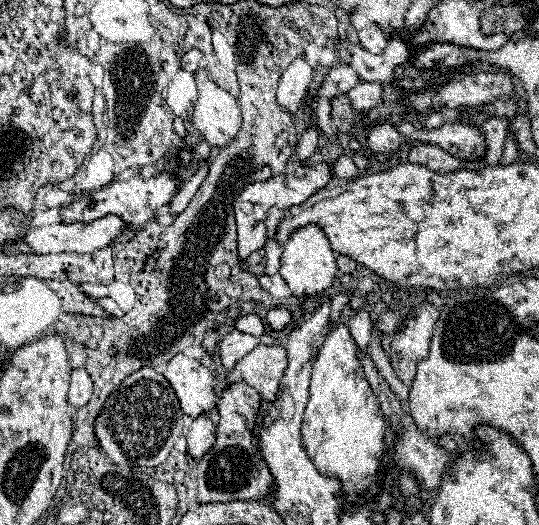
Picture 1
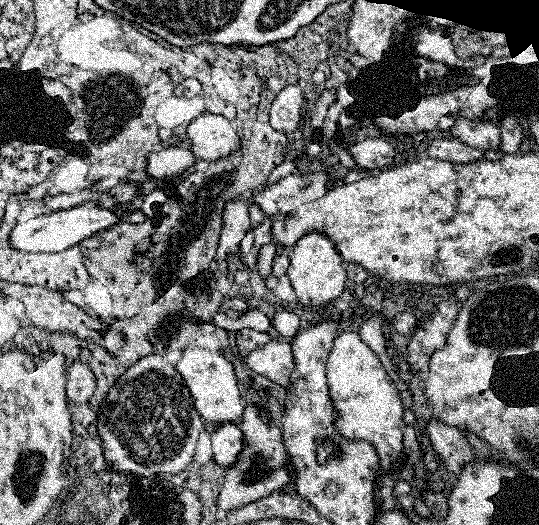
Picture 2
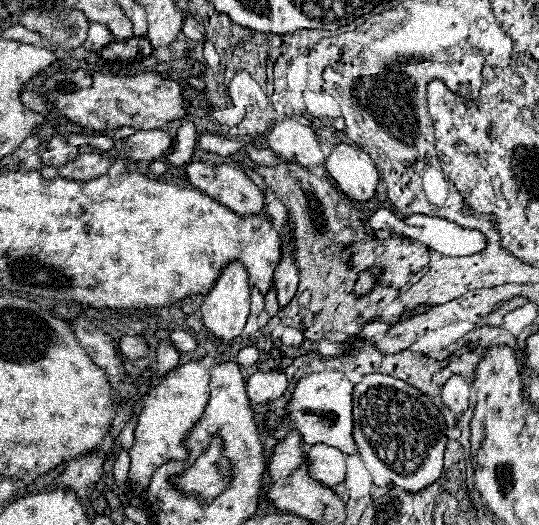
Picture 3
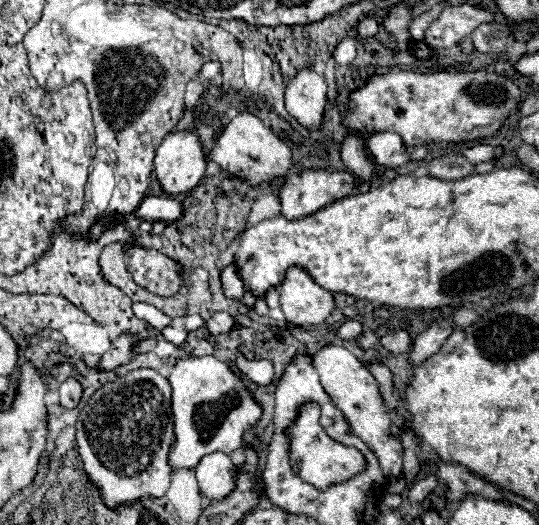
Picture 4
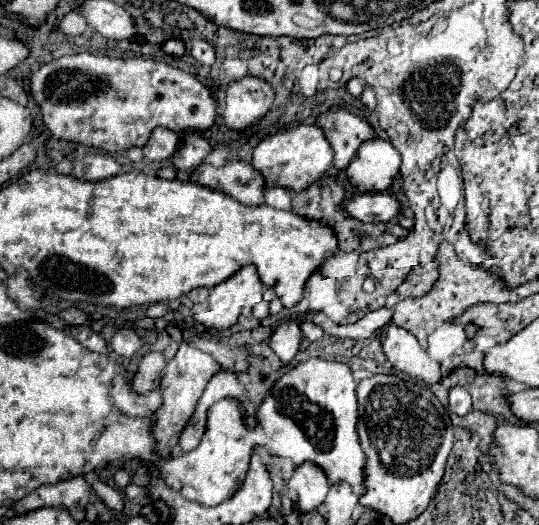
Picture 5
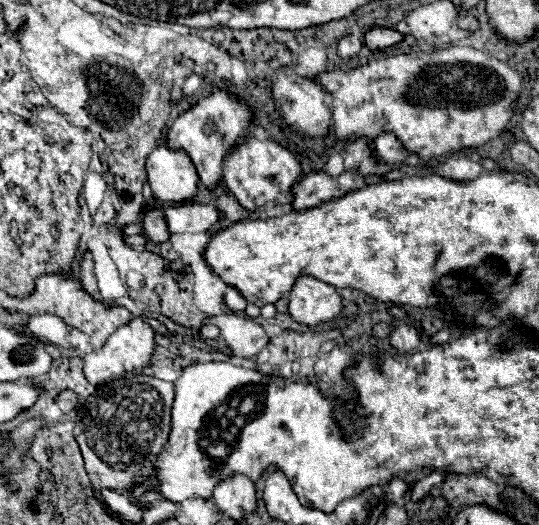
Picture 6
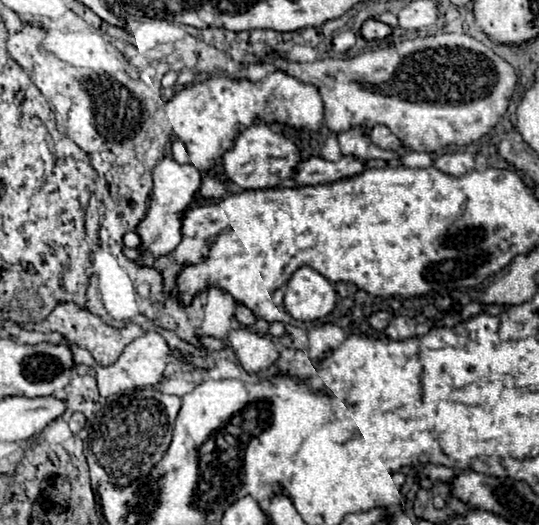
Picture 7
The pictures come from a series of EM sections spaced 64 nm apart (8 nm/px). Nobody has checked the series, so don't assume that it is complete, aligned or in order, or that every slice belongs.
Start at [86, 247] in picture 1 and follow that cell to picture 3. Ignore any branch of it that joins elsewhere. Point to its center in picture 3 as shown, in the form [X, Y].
[453, 241]

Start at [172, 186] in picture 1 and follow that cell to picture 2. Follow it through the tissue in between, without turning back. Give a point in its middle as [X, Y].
[126, 192]

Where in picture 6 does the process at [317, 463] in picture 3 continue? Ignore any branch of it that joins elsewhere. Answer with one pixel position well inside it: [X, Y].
[237, 498]

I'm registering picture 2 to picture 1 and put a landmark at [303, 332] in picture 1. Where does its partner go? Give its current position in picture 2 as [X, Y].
[309, 335]

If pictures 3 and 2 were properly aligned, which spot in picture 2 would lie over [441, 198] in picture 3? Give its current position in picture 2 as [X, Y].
[70, 188]

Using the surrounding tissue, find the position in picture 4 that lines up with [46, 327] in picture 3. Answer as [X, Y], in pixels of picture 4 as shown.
[472, 330]

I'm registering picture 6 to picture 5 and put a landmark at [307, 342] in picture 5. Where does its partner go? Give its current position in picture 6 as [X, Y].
[220, 341]

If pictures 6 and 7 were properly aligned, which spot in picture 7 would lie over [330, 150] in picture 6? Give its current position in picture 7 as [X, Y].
[324, 134]

